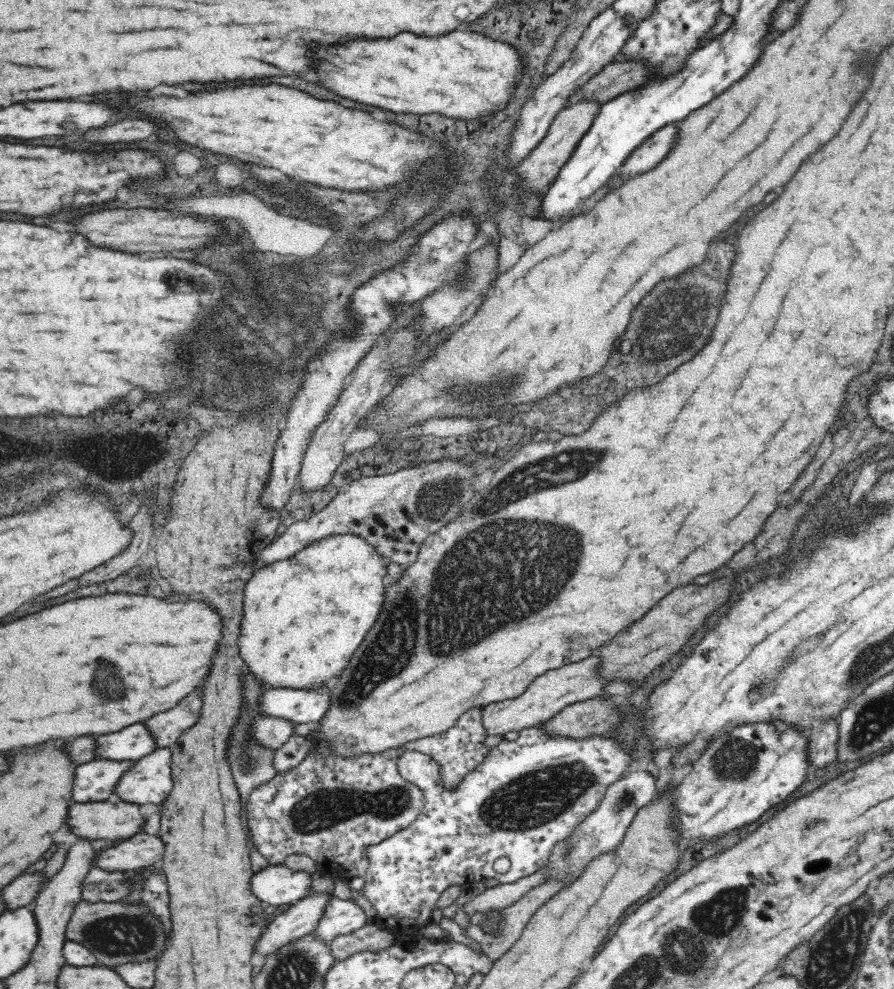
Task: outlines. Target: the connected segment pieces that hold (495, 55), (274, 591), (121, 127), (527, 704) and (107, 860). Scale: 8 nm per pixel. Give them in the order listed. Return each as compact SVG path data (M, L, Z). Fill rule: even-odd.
M454 30L452 34L440 38L398 34L392 40L354 40L334 48L320 48L316 52L322 58L318 68L320 82L344 98L380 106L392 112L410 110L412 114L442 114L464 121L475 121L504 110L504 106L512 100L512 92L520 88L519 82L527 67L525 56L518 54L518 50L514 50L510 44L462 30Z
M356 535L332 536L332 538L324 538L314 546L304 548L294 556L275 563L264 565L249 580L243 592L244 596L244 616L242 616L242 624L240 624L240 638L238 638L238 646L240 646L240 656L246 664L245 668L252 673L254 681L262 688L292 688L294 690L312 690L332 683L346 668L348 660L360 646L364 637L374 627L374 623L378 618L378 614L382 608L382 602L385 598L385 584L389 580L387 575L387 563L384 557L376 553L376 549L368 544L362 537Z
M122 120L116 126L108 126L104 130L92 130L84 138L88 142L100 142L100 144L136 142L136 140L146 140L148 136L156 134L158 130L160 130L160 126L154 122L148 122L148 120Z
M590 655L584 660L561 666L559 669L541 674L521 694L520 698L500 701L482 708L482 725L486 736L505 736L508 732L520 732L522 729L532 728L550 720L555 714L574 703L584 702L599 697L602 688L608 682L596 675L598 657Z
M136 833L128 840L96 852L92 866L106 871L135 870L161 864L163 854L163 842L158 836Z

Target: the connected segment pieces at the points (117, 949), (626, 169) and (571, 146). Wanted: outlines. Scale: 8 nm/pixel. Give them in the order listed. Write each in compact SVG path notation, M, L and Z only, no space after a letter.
M80 901L74 906L74 912L66 924L66 932L64 936L68 941L79 942L88 950L91 950L97 958L96 966L110 967L118 966L118 964L136 963L140 960L148 960L148 958L155 958L159 956L168 945L168 940L164 937L164 929L158 924L158 917L152 915L144 905L134 903L131 905L124 905L116 902L99 902L88 903Z
M678 122L659 128L630 154L616 173L629 174L629 176L645 173L667 157L678 139Z
M584 99L572 102L570 106L563 108L564 110L552 121L542 142L518 166L518 172L520 172L520 178L522 178L521 186L526 190L546 192L548 186L555 181L560 169L576 150L580 139L591 129L594 119L602 110L602 104L599 100Z

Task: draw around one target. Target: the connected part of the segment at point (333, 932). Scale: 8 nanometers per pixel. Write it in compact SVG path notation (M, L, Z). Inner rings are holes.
M331 896L324 906L324 914L320 916L311 934L314 939L330 944L336 937L350 934L368 923L362 907Z

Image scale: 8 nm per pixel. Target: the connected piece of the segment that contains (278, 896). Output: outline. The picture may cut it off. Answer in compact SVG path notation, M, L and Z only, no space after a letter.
M268 864L259 871L252 872L250 891L265 905L279 907L303 899L310 888L311 875L294 871L286 865Z

